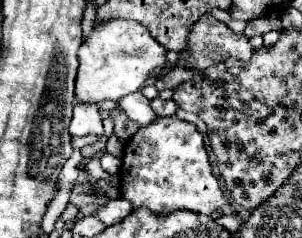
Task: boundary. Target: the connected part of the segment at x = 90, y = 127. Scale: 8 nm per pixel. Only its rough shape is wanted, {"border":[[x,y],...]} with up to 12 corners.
{"border":[[74,104],[70,136],[102,134],[98,104]]}

